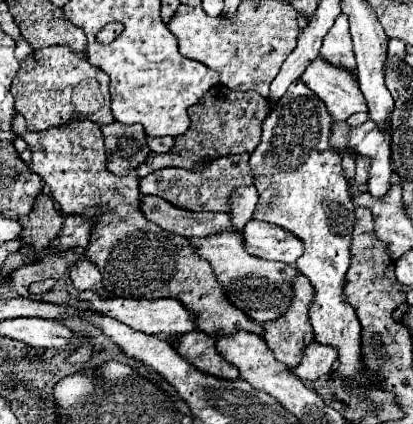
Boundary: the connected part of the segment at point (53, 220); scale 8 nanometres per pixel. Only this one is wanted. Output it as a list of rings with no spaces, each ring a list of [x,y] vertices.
[[[40,193],[34,201],[34,207],[28,215],[18,217],[18,223],[22,225],[22,241],[32,245],[36,253],[42,253],[50,239],[54,239],[62,229],[62,213],[56,209],[54,201]]]

